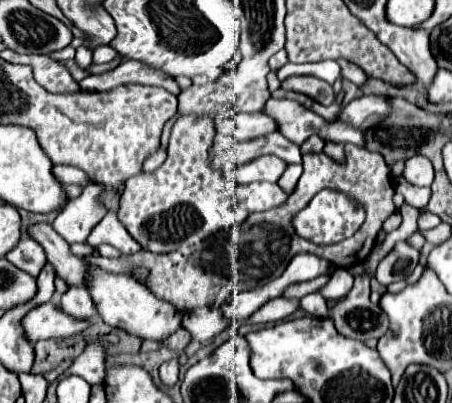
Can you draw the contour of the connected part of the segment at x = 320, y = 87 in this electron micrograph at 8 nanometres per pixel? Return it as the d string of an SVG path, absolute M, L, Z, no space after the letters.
M291 75L291 77L287 77L281 83L281 87L289 89L289 91L303 93L303 95L309 95L311 99L315 99L321 105L331 105L333 99L335 99L331 85L321 81L321 79L317 79L317 77L297 77L297 75Z

